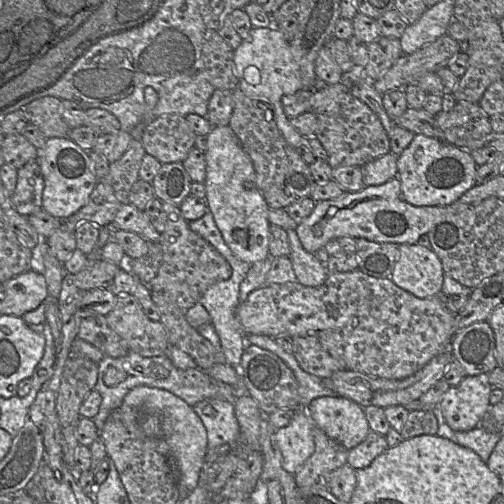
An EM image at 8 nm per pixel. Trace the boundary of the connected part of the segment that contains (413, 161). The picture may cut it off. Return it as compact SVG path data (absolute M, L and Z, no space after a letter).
M415 134L411 143L402 151L402 153L397 157L397 177L401 182L401 192L402 198L414 206L447 206L458 200L467 190L471 189L476 184L476 170L477 165L473 160L469 151L449 144L445 141L438 140L434 137L428 137L423 134Z

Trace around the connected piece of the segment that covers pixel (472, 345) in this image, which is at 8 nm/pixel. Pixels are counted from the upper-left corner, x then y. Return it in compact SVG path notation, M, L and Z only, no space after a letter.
M487 321L475 322L458 332L452 339L448 351L463 367L467 376L489 373L498 366L494 333Z

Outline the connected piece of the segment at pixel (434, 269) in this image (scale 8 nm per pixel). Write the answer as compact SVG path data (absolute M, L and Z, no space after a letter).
M400 244L390 279L401 289L426 299L441 295L443 268L432 249L419 244Z

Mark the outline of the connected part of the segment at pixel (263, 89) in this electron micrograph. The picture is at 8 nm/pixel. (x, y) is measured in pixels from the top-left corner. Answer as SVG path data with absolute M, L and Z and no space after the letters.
M252 26L248 37L234 50L234 64L238 88L250 99L265 103L273 111L278 129L286 141L294 148L306 141L307 139L290 123L290 118L285 114L282 105L283 96L294 94L304 88L290 42L282 31Z

